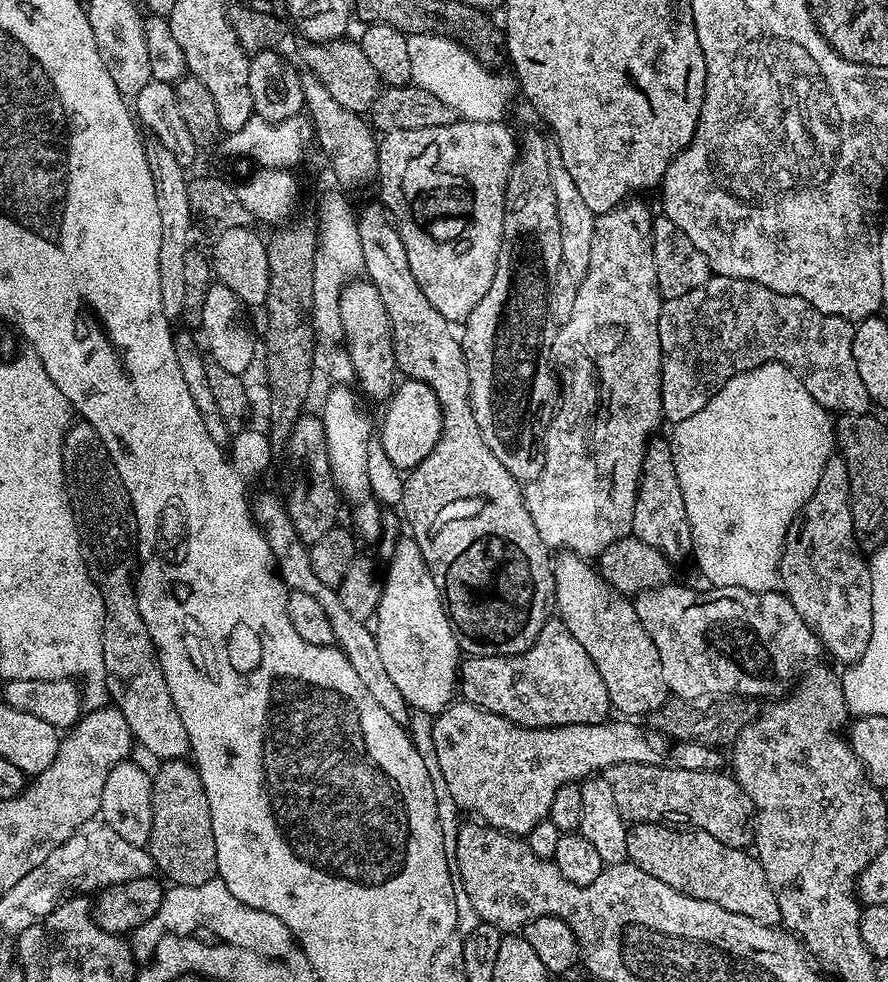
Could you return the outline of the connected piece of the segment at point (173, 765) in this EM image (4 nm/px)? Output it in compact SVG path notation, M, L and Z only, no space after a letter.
M184 758L165 760L159 767L152 776L152 829L146 847L157 869L164 871L173 885L202 886L202 882L217 879L218 873L210 802L206 802L200 771Z

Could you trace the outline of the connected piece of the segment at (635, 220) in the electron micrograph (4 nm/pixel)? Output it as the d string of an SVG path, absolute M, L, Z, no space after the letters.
M640 198L629 199L619 210L602 212L596 216L588 272L576 288L568 321L555 329L561 335L562 344L572 351L574 362L588 360L588 364L583 366L588 367L593 386L599 391L604 388L600 393L600 408L616 408L616 412L612 412L612 416L616 416L616 424L612 424L609 415L600 414L600 421L604 423L604 452L600 452L600 468L596 468L596 472L600 472L600 480L592 480L592 476L584 476L584 480L580 480L580 476L572 476L572 472L568 472L568 476L564 476L564 472L556 476L552 468L544 468L540 478L531 481L523 489L524 504L544 545L552 550L574 552L585 558L599 557L610 545L632 532L644 453L649 441L659 433L656 431L664 420L660 393L662 350L658 342L662 297L658 290L652 249L654 212L636 199Z

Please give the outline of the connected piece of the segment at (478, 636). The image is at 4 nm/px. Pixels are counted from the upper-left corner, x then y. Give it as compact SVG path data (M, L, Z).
M504 538L482 539L476 542L475 550L472 556L472 584L437 586L459 649L468 656L518 656L536 641L542 626L550 619L550 605L554 600L552 584L534 584L534 576L530 576L530 562L516 542L508 542Z

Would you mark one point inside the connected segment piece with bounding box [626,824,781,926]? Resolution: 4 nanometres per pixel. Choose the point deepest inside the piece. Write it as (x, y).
(694, 863)

